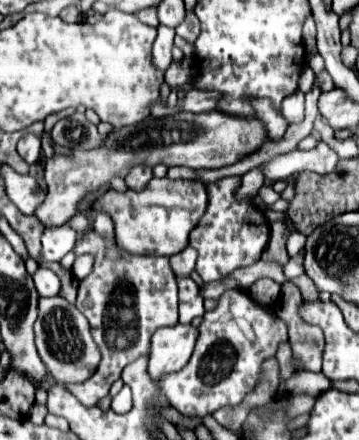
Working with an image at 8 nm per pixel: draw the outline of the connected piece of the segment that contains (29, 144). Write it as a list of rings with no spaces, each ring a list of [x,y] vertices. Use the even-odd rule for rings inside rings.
[[[24,135],[18,141],[18,155],[26,161],[26,163],[36,163],[40,159],[40,137],[36,135]]]

